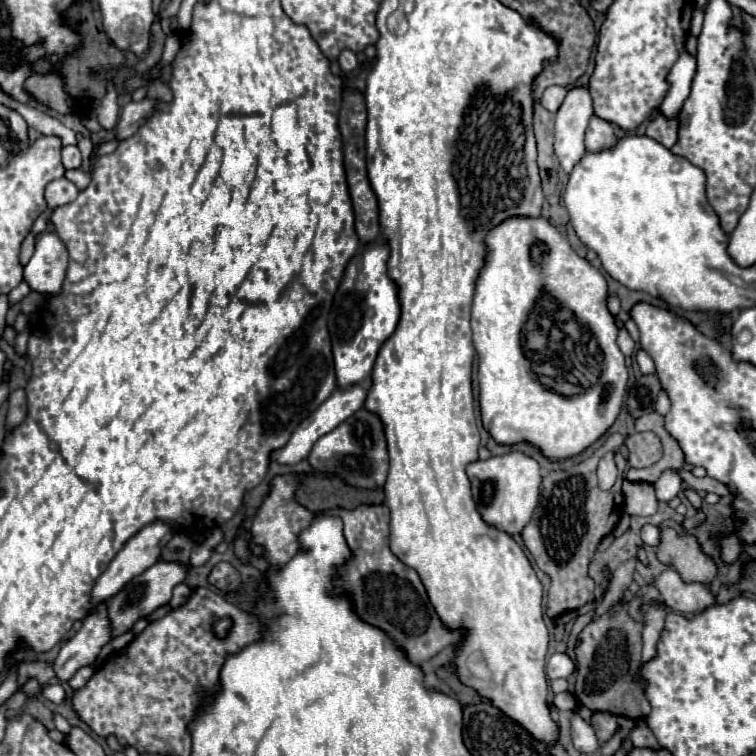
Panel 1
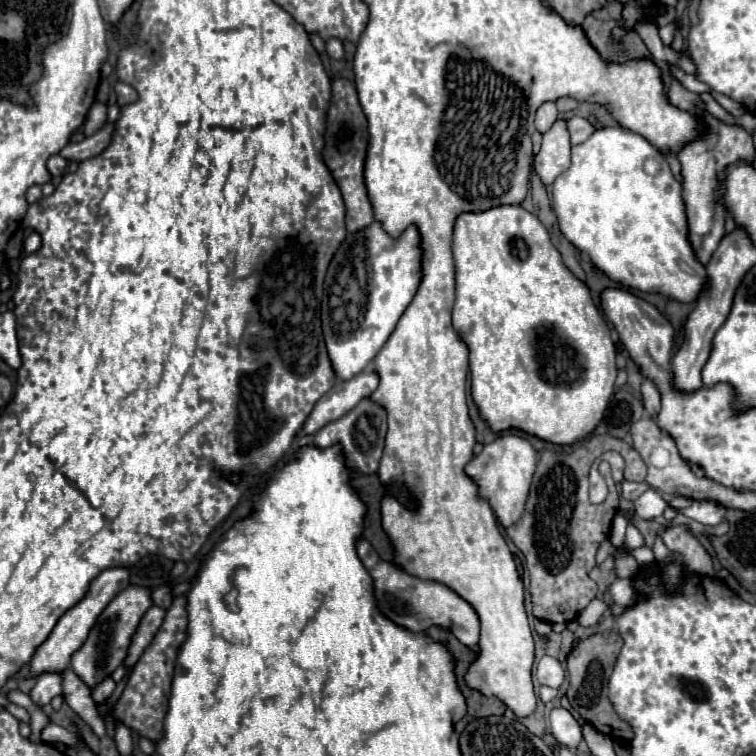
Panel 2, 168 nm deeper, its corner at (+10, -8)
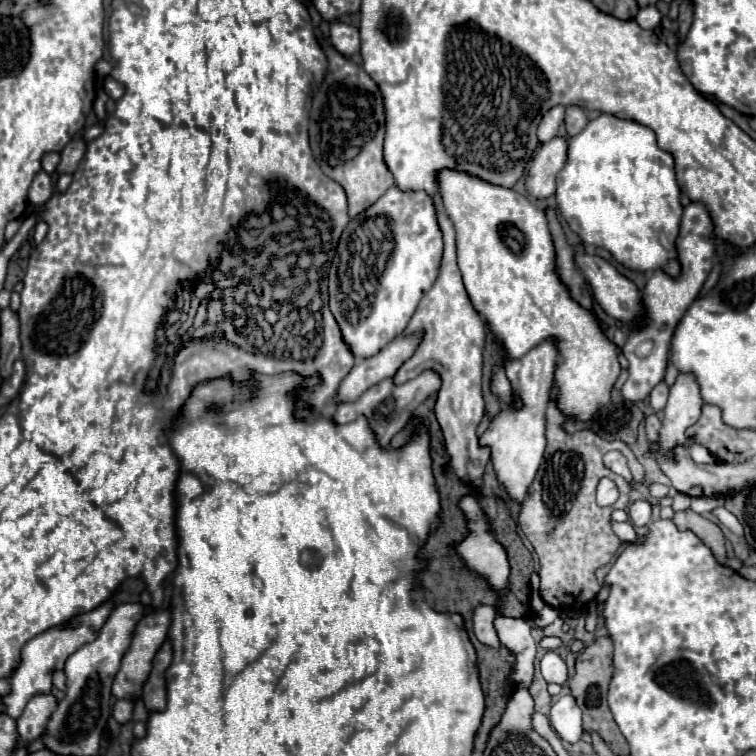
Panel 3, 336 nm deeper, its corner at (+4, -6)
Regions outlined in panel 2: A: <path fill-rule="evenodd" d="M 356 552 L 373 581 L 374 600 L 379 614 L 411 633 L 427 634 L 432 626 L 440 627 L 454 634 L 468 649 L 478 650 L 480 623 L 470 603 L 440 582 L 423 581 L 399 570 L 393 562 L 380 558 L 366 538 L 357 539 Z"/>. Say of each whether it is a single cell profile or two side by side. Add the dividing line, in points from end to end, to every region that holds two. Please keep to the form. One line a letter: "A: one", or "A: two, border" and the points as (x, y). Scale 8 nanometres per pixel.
A: one

